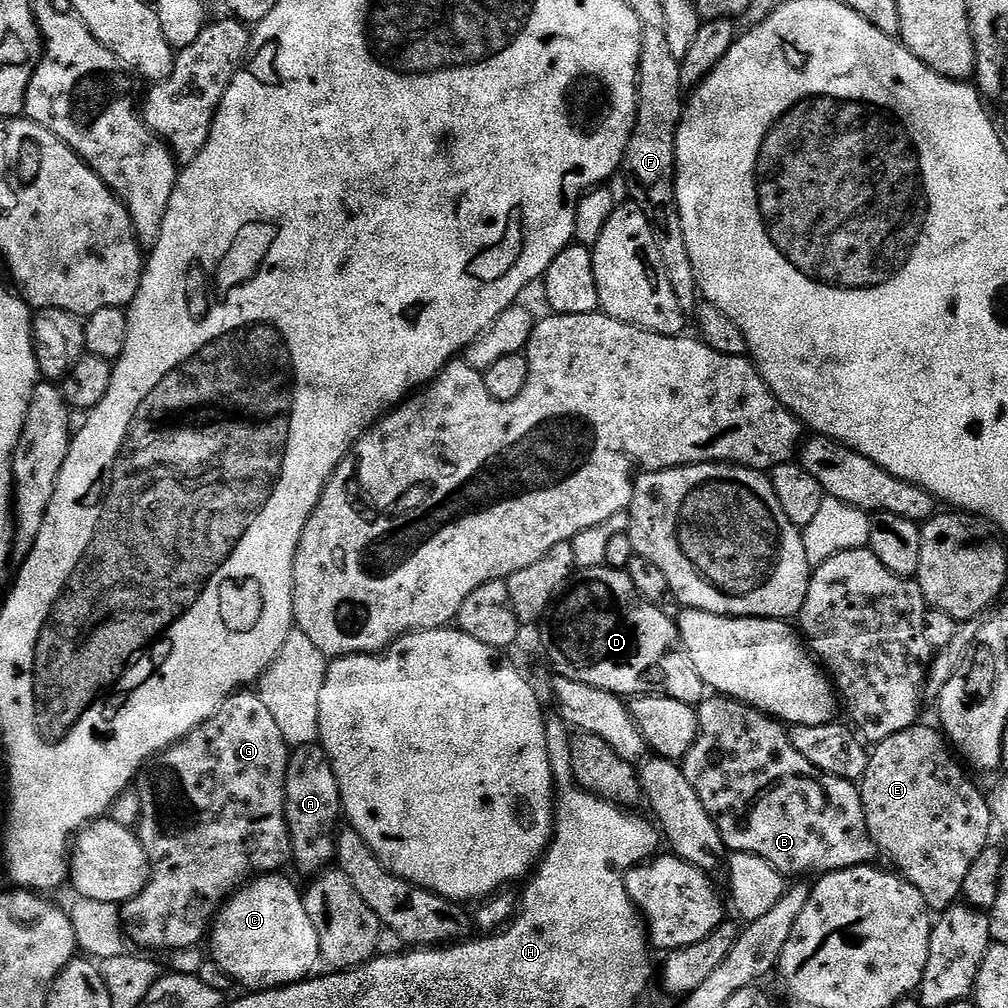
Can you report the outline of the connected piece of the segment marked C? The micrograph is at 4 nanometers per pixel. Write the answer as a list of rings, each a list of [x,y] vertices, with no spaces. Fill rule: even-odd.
[[[265,874],[257,876],[251,882],[245,884],[243,888],[233,892],[224,907],[216,913],[216,919],[210,929],[210,941],[211,940],[211,959],[216,960],[218,966],[222,966],[222,970],[226,970],[226,974],[230,974],[233,981],[235,981],[239,987],[241,984],[244,990],[267,990],[269,988],[285,988],[288,984],[298,984],[302,980],[309,979],[309,977],[317,971],[317,969],[315,970],[316,963],[319,965],[322,960],[318,933],[314,930],[314,922],[310,922],[310,914],[306,914],[306,906],[304,905],[301,889],[299,887],[296,889],[295,886],[284,877],[284,874]]]

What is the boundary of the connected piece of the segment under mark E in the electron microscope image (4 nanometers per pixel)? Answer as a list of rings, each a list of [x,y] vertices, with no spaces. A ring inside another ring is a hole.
[[[917,722],[898,734],[890,734],[890,738],[886,738],[881,744],[877,744],[871,749],[868,765],[866,766],[866,774],[858,784],[860,797],[866,810],[866,826],[877,849],[883,855],[885,852],[897,864],[895,867],[898,869],[899,875],[903,876],[905,880],[908,880],[920,891],[922,898],[926,898],[929,909],[936,914],[943,912],[945,908],[953,907],[961,899],[964,883],[966,882],[966,874],[970,870],[970,866],[974,866],[974,858],[978,858],[978,854],[982,854],[982,850],[989,847],[991,840],[988,839],[992,836],[992,830],[994,831],[994,819],[989,797],[976,789],[975,782],[964,773],[963,767],[965,768],[965,765],[958,759],[957,753],[950,747],[948,737],[944,735],[939,727],[927,728],[924,722]]]

